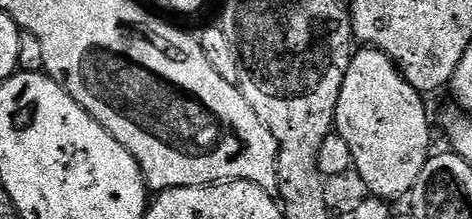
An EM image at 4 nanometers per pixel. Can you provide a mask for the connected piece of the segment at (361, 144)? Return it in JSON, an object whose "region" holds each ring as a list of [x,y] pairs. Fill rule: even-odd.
{"region":[[[362,48],[351,57],[344,84],[340,88],[340,100],[334,113],[334,130],[344,136],[348,148],[352,148],[353,169],[366,185],[365,193],[375,198],[405,199],[416,184],[424,164],[432,157],[430,150],[430,118],[426,115],[423,95],[419,94],[384,52],[373,48]]]}

